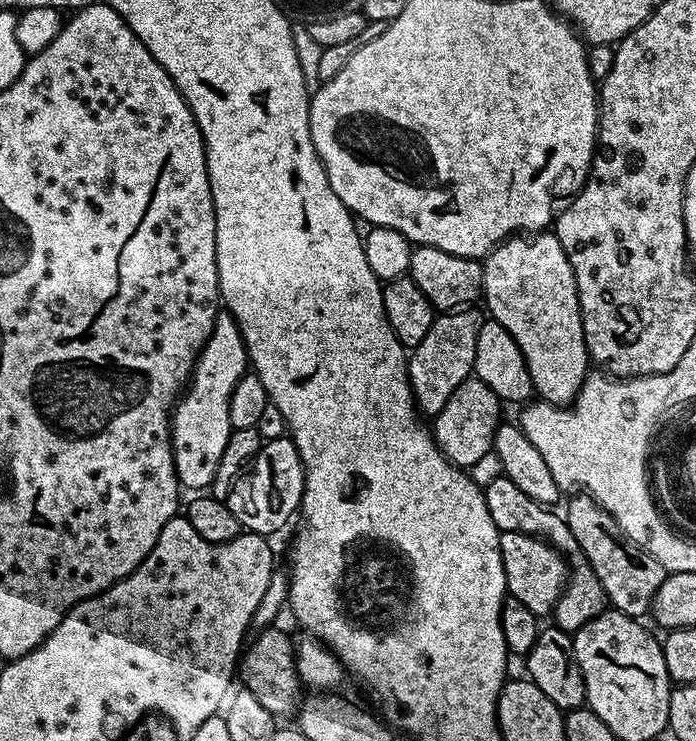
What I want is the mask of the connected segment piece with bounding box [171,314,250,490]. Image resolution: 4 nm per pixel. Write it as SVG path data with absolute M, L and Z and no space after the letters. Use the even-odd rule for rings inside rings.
M220 314L206 346L196 358L191 377L174 405L172 414L172 453L176 477L185 489L204 490L209 487L218 470L222 450L233 432L230 422L230 394L238 378L249 371L248 351L242 334L231 316Z

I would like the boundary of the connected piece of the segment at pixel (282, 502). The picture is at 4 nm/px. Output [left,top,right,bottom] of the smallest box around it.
[226,435,304,538]

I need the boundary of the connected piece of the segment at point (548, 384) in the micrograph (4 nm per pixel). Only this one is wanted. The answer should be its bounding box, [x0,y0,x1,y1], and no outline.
[482,230,590,406]

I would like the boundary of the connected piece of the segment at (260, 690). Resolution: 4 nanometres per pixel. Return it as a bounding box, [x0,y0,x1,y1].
[238,626,302,718]

